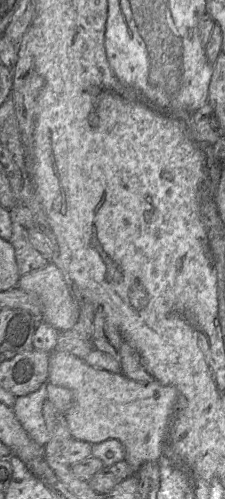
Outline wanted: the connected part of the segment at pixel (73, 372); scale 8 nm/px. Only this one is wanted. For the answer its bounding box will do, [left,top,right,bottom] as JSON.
[48,351,178,474]

